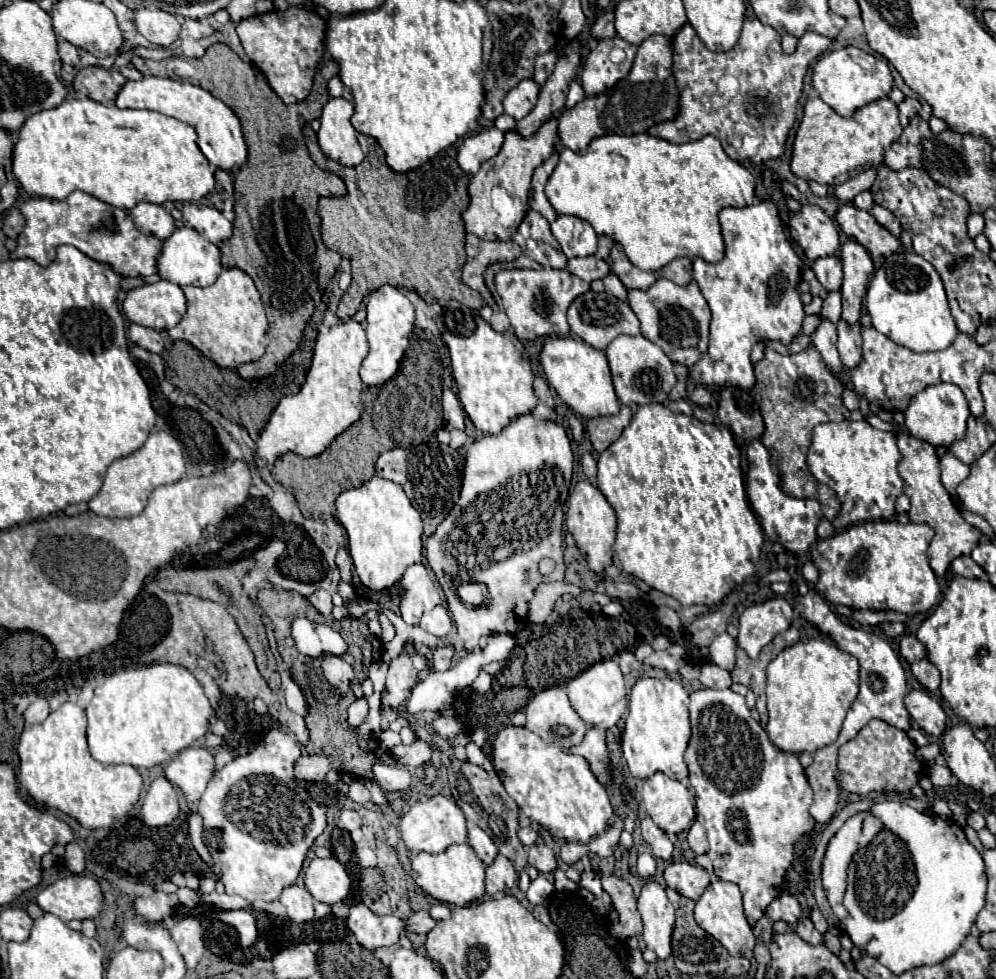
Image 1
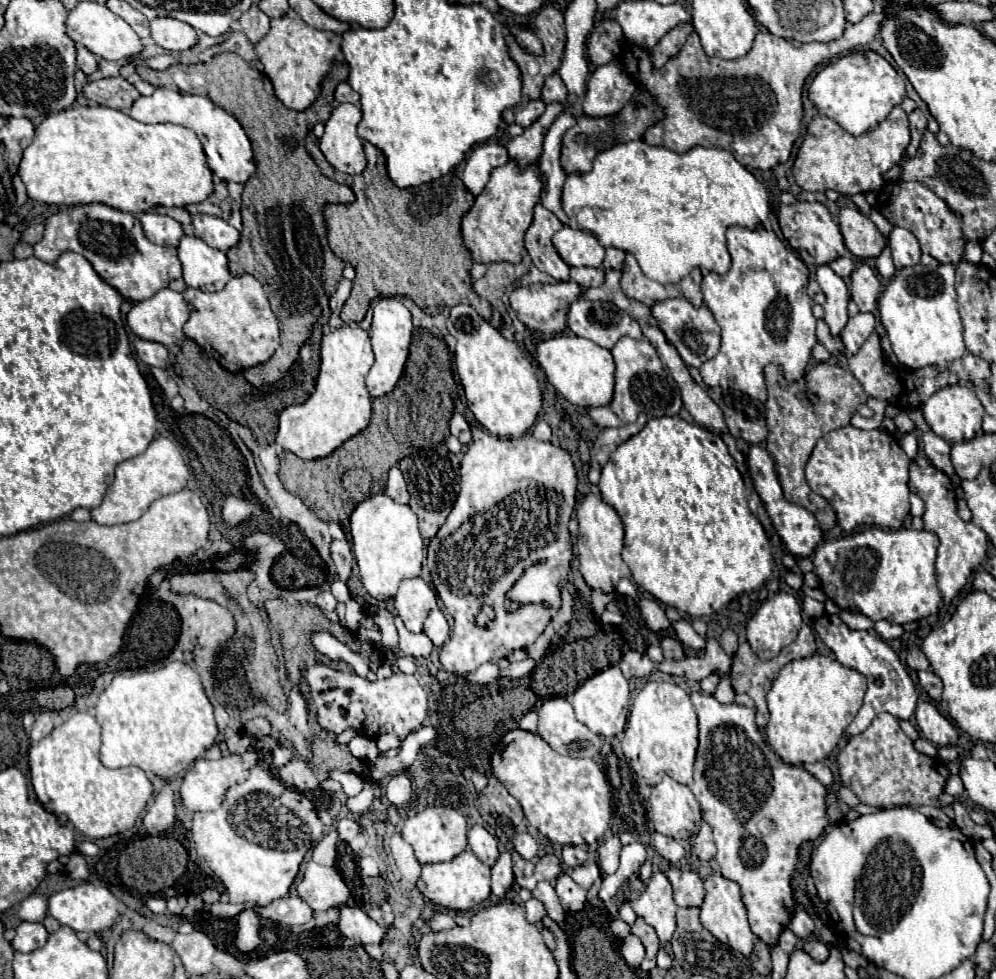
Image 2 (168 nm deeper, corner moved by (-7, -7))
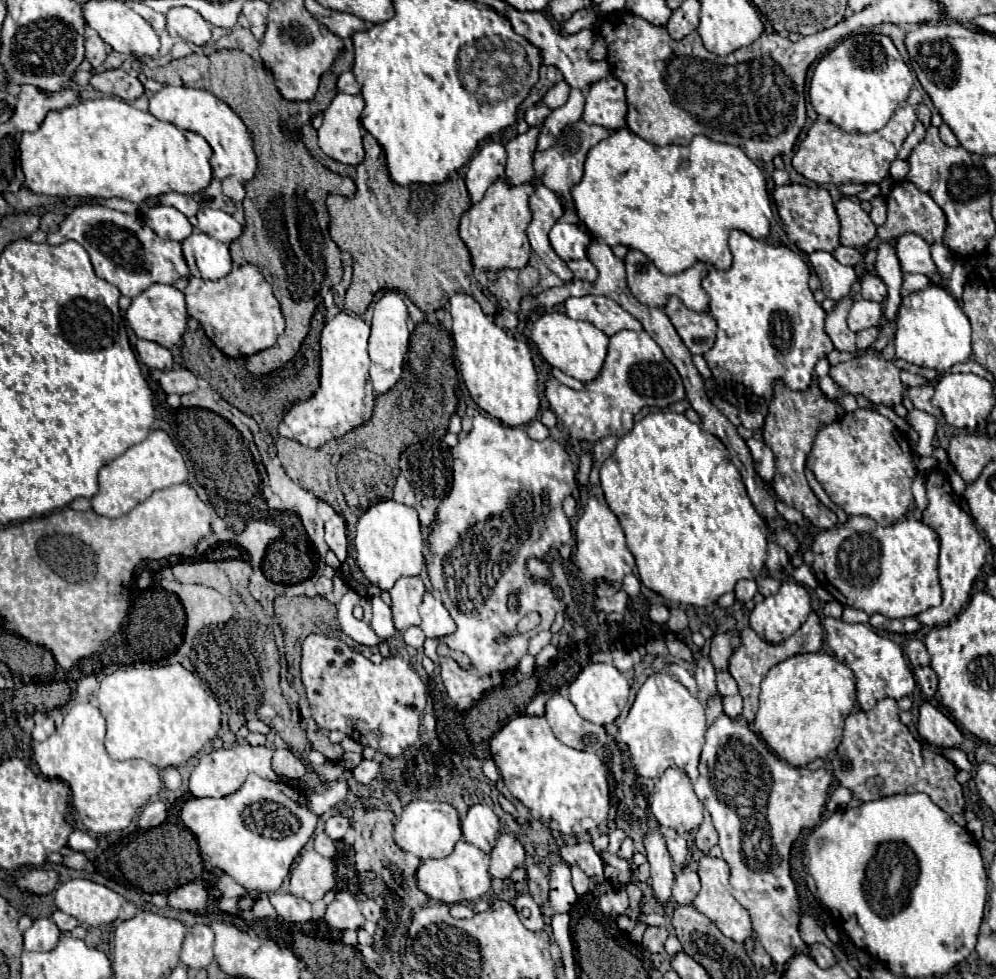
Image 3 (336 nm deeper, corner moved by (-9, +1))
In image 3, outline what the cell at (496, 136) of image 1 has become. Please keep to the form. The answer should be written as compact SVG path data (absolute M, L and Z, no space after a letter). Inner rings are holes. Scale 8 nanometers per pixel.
M487 142L483 144L475 156L471 158L465 174L465 184L471 196L471 202L477 204L485 190L503 176L505 172L505 146L499 142Z

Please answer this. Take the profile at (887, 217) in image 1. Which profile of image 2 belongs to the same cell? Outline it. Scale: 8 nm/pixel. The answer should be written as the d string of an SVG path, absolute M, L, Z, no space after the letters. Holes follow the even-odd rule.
M895 226L891 236L889 236L889 246L891 246L893 262L895 262L897 270L921 262L919 242L917 242L917 238L909 230Z

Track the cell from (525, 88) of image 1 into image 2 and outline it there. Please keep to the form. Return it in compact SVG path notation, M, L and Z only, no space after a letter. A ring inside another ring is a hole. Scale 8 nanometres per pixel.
M531 100L527 106L519 108L519 112L515 114L515 122L523 128L529 128L529 124L533 124L543 112L545 112L545 102L543 100Z

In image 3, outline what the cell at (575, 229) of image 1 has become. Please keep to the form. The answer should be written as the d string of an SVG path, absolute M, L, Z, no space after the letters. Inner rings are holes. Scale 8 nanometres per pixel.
M557 222L549 232L549 240L553 250L563 260L575 260L575 258L587 258L591 234L583 226Z

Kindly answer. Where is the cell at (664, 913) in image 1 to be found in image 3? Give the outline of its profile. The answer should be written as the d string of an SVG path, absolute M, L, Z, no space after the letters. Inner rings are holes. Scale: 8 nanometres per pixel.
M651 832L645 836L647 860L651 864L651 886L657 902L661 906L671 904L671 886L675 882L675 872L671 866L671 856L667 852L661 832Z

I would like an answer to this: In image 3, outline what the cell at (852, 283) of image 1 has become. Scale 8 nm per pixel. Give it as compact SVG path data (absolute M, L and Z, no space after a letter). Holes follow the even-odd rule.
M865 274L865 276L861 276L861 294L865 300L883 302L887 298L887 286L883 284L883 280L879 276Z

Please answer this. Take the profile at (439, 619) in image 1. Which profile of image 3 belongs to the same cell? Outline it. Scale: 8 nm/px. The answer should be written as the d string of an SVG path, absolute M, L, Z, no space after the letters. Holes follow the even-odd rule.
M425 594L423 604L421 604L421 630L425 632L427 638L443 638L455 632L455 622L447 608L441 604L439 598L433 594Z

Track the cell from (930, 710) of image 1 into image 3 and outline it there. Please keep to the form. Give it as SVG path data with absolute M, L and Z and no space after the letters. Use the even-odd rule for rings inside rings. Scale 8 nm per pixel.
M923 702L919 708L917 732L929 744L941 746L941 748L953 748L953 746L959 746L963 742L963 734L955 726L955 722L951 722L945 714L941 714L929 702Z

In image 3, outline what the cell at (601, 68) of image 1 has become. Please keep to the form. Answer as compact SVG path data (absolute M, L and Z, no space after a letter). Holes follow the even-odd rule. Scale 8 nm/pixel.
M613 74L589 86L583 112L583 120L587 124L599 124L611 130L619 130L625 126L625 116L627 116L625 86Z

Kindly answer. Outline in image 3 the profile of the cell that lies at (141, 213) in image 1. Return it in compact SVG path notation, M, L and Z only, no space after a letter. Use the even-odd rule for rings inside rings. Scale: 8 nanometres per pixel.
M155 206L149 208L147 214L143 216L143 222L161 238L165 240L185 240L191 232L193 226L189 224L187 216L183 216L177 208L171 206Z

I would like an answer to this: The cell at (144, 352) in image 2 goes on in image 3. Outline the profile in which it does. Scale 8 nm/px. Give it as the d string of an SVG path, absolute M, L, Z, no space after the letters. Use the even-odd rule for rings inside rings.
M137 340L135 348L137 348L137 354L139 354L141 362L145 362L149 368L155 368L155 370L169 370L169 368L173 368L173 354L167 348L159 346L157 342Z

